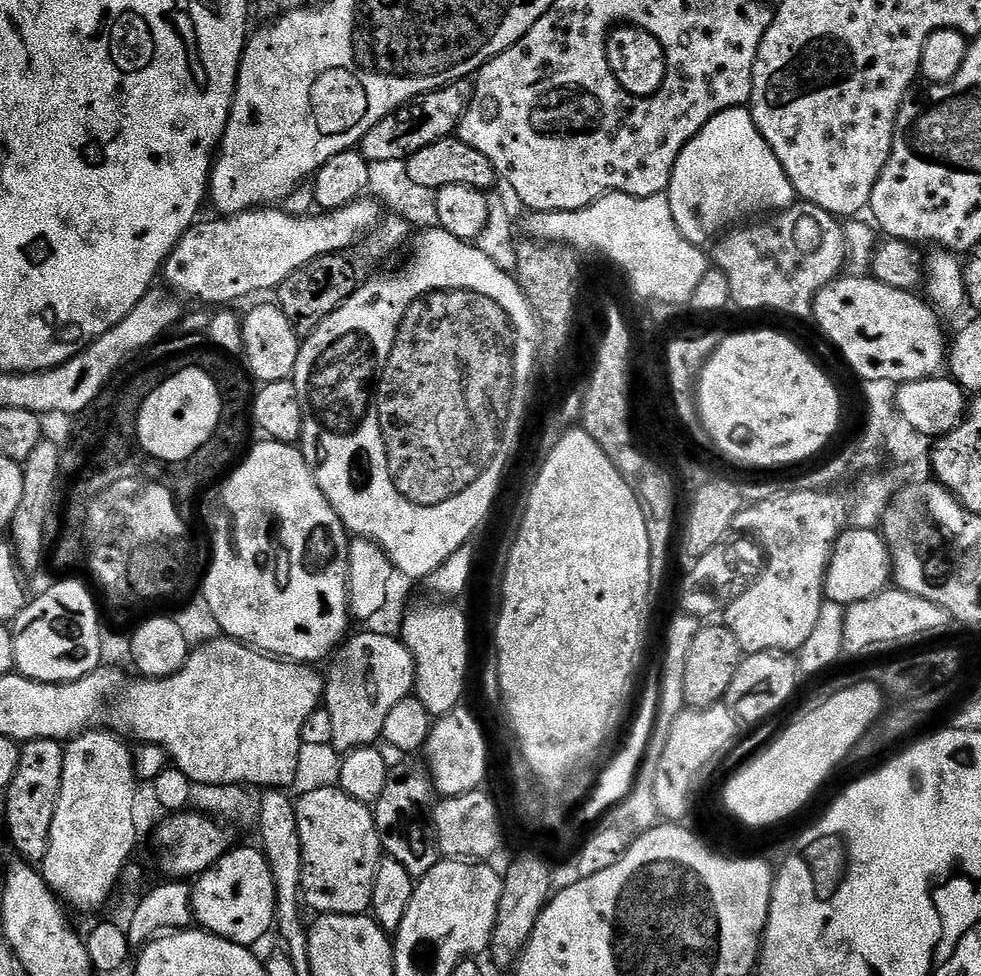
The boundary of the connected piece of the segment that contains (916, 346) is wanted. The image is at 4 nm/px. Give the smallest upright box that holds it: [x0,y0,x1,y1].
[814,276,946,386]

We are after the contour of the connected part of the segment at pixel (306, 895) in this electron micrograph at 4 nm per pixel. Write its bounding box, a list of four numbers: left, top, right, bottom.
[295,786,382,916]

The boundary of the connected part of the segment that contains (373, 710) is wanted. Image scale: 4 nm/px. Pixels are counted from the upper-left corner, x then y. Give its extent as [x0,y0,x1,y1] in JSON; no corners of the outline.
[323,632,416,754]

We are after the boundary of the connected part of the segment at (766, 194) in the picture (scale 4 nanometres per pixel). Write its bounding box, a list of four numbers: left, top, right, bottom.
[666,107,798,246]

